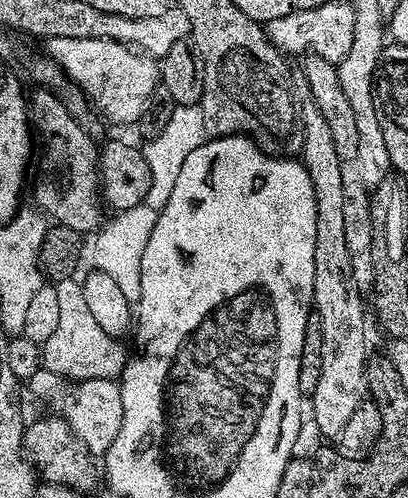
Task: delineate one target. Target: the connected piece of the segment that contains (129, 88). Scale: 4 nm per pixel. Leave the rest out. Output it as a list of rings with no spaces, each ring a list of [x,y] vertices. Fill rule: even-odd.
[[[48,38],[48,56],[64,70],[64,76],[79,85],[93,105],[113,125],[133,125],[142,120],[153,93],[162,84],[161,66],[152,56],[134,51],[111,39]]]

